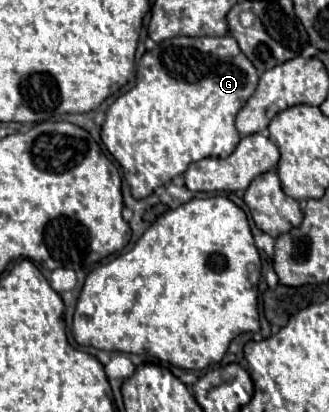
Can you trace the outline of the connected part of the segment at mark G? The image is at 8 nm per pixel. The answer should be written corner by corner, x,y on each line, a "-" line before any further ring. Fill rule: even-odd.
227,34
227,36
199,36
199,38
187,38
187,36
169,38
169,40
161,42
157,48
145,52
141,60
143,60
143,66
145,66
145,68
143,68
143,76
139,78
139,82
135,84
135,88
131,88
129,92
125,92
123,96
119,96
119,98
109,106
107,118
105,118
103,128
101,128
101,140
103,140
103,144
107,146
107,150
111,152
111,156
123,166
125,180
127,180
129,186
131,186
133,198
145,198
145,196
153,194
155,188
165,186
165,184
169,184
175,176
183,174
191,162
197,162
197,160
203,160
203,158
209,158
209,156
213,156
213,158
227,158
227,156
237,148
237,144
239,144
239,140
241,140
241,136
239,136
239,132
237,132
237,128
235,128
235,116
237,116
237,112
243,108
243,104
251,98
251,94
255,92
257,80
259,80
255,66
245,58
245,54
241,52
237,40
235,40
231,34

